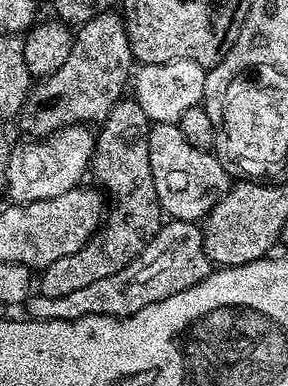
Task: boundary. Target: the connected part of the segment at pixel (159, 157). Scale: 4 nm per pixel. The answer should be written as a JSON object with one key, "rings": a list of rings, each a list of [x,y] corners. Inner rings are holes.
{"rings":[[[152,123],[149,134],[149,166],[153,170],[159,204],[170,219],[202,221],[229,191],[233,183],[232,177],[227,177],[222,162],[215,154],[211,150],[189,146],[178,124]]]}

